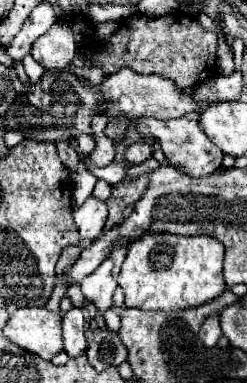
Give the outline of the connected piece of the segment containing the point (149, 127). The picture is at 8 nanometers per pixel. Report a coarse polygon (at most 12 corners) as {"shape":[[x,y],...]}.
{"shape":[[198,114],[142,118],[140,136],[158,140],[166,160],[206,176],[222,152]]}

